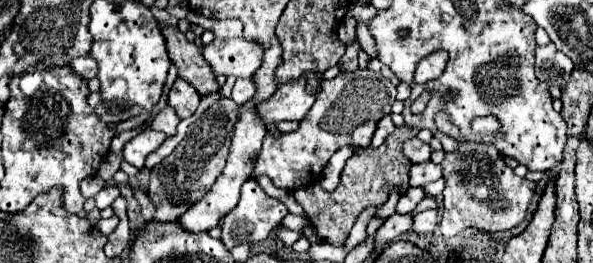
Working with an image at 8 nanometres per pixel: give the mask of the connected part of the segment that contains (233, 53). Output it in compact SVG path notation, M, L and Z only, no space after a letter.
M213 39L203 47L203 57L213 67L215 75L253 77L261 65L261 47L245 39Z

